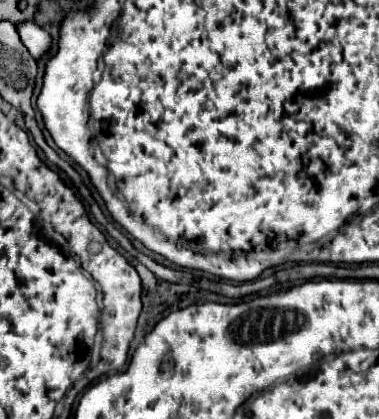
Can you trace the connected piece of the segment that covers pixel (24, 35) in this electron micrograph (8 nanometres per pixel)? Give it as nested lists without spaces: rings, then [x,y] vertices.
[[[24,22],[24,24],[18,24],[18,34],[22,38],[22,44],[28,48],[30,56],[38,62],[52,46],[52,36],[42,30],[36,22]]]

